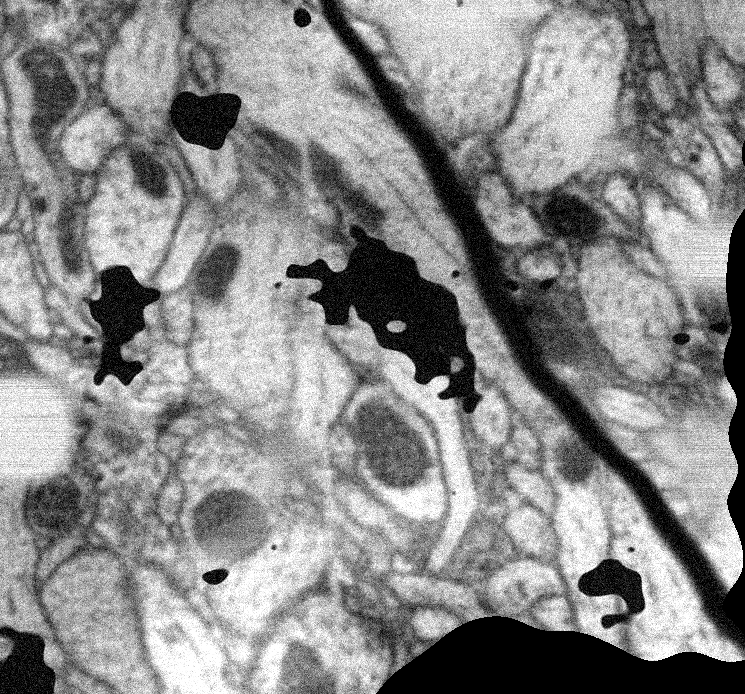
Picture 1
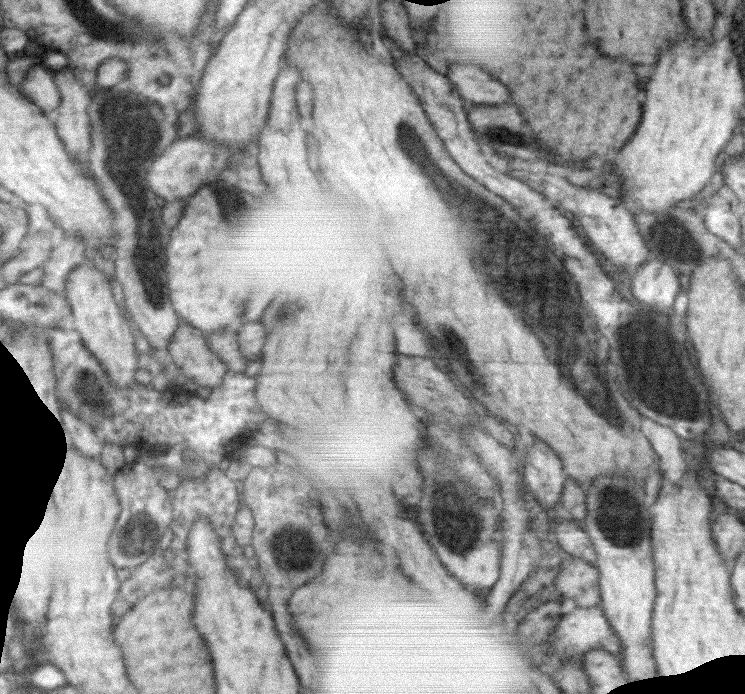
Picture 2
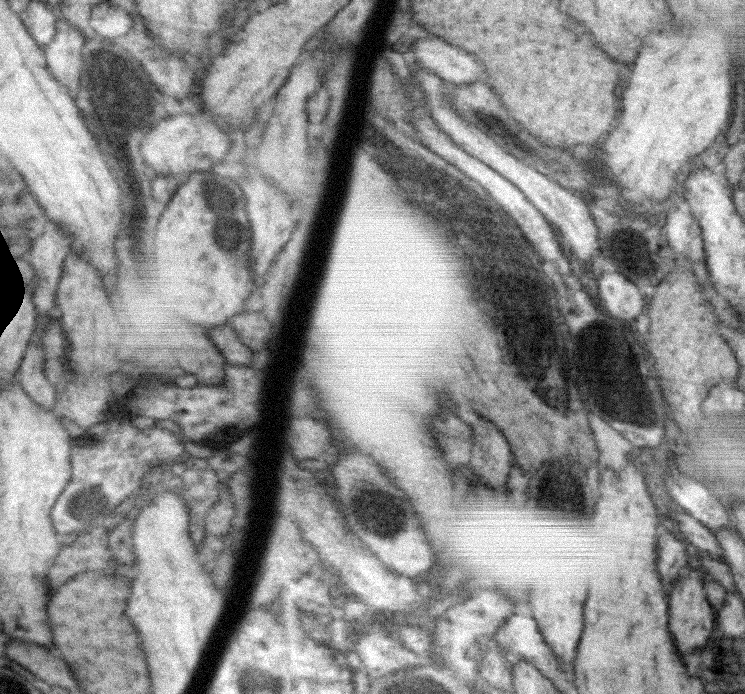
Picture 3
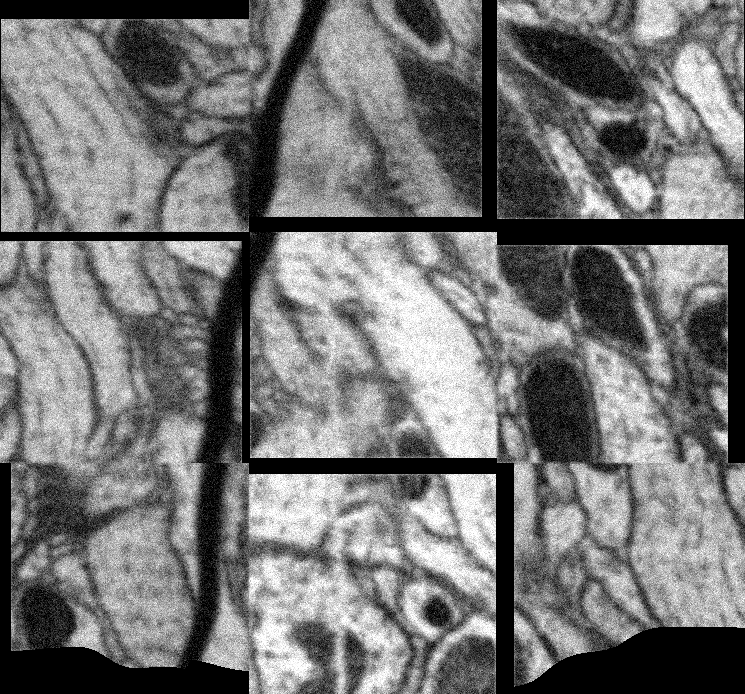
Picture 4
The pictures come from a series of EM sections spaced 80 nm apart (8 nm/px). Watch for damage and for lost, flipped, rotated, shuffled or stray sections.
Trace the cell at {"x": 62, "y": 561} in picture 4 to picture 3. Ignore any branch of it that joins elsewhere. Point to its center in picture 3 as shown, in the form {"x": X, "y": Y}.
{"x": 42, "y": 666}

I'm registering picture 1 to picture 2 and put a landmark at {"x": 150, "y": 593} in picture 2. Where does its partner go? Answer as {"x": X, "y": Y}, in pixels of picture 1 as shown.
{"x": 70, "y": 561}

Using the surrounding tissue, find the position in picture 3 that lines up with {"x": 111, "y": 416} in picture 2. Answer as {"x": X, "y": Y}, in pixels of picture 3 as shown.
{"x": 76, "y": 385}

